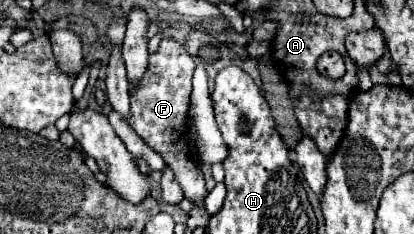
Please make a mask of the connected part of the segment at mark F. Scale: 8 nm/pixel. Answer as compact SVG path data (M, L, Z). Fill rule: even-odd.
M164 37L160 41L156 53L152 53L150 59L148 59L148 67L146 67L144 79L140 79L140 83L136 87L128 87L128 93L130 93L130 117L128 117L128 125L142 137L142 141L152 151L162 155L166 165L174 171L176 181L182 185L186 199L192 199L194 203L198 203L206 195L206 187L204 187L204 175L202 175L198 163L192 163L192 153L190 153L188 107L190 107L190 93L192 93L192 71L194 71L194 61L188 55L188 51L180 43L176 43L174 39Z

